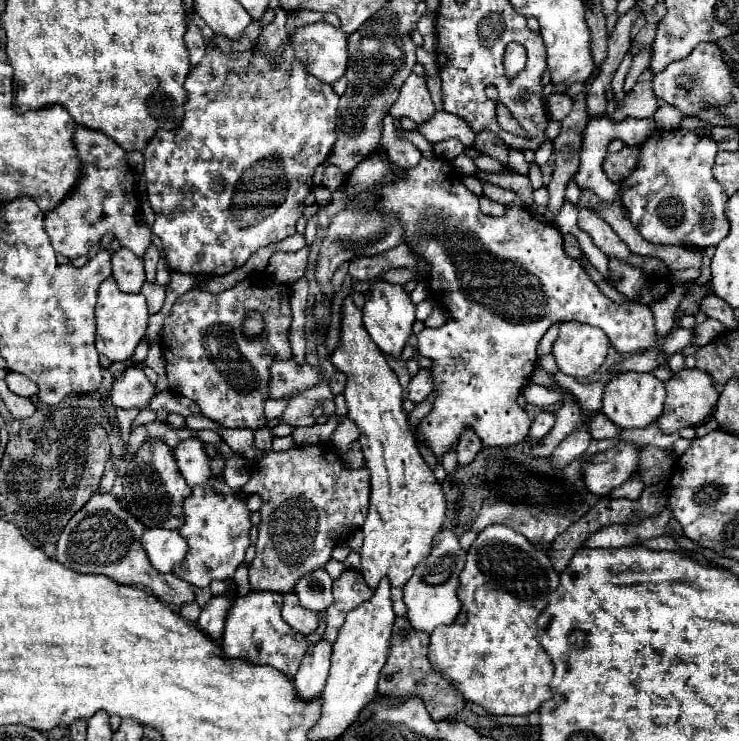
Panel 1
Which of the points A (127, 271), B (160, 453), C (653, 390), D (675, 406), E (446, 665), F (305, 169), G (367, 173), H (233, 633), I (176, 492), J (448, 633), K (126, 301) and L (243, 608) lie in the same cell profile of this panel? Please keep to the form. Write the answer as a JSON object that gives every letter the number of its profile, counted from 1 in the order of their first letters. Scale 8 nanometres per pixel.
{"A":1,"B":2,"C":3,"D":4,"E":5,"F":6,"G":7,"H":8,"I":2,"J":5,"K":9,"L":8}

